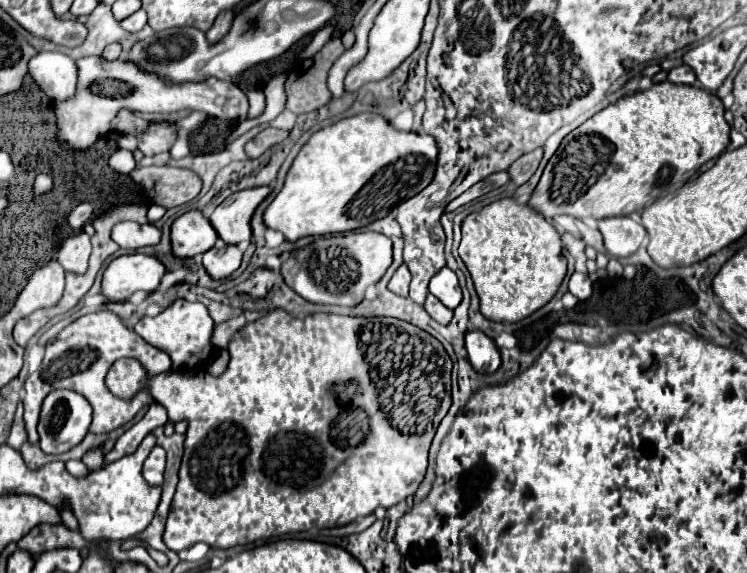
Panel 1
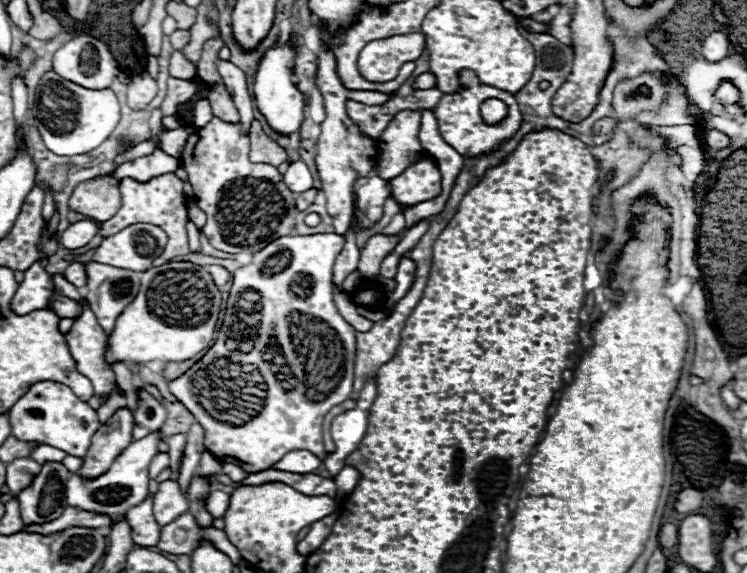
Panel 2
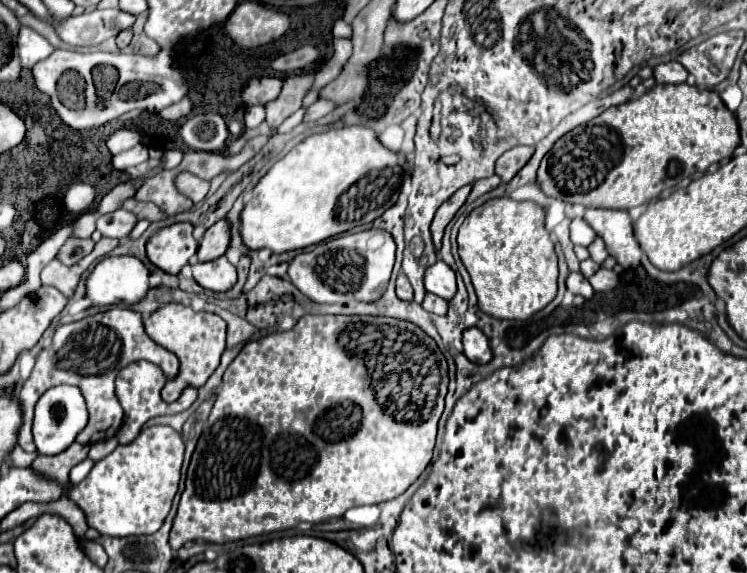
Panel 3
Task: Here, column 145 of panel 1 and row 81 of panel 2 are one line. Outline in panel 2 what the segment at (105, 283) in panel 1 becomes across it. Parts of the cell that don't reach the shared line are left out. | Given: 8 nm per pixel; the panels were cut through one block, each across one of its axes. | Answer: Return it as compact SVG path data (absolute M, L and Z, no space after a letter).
M286 42L284 46L268 48L258 64L258 72L254 78L254 98L258 110L264 114L264 118L276 132L284 134L296 132L304 120L304 96L296 88L296 84L292 84L294 60L296 60L296 50L290 42Z

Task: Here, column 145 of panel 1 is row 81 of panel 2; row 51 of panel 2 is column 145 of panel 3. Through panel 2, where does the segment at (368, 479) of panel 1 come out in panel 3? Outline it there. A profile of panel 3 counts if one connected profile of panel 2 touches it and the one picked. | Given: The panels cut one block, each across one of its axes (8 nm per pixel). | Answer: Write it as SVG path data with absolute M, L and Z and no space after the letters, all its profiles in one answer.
M134 362L132 366L126 366L118 378L116 378L116 396L124 408L124 424L118 430L116 438L120 444L128 444L132 442L140 428L154 416L173 415L185 411L196 401L198 389L192 386L184 388L184 392L180 394L180 398L173 403L166 403L160 398L160 390L164 386L166 378L162 374L162 370L158 366L152 366L150 362Z

